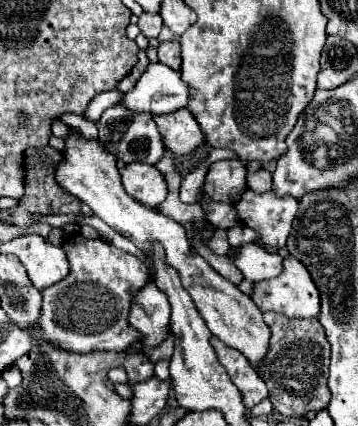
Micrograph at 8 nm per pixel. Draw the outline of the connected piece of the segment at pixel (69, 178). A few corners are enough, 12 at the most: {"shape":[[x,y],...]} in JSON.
{"shape":[[65,140],[61,188],[141,252],[165,250],[211,334],[251,366],[271,334],[181,224],[125,192],[99,140]]}

